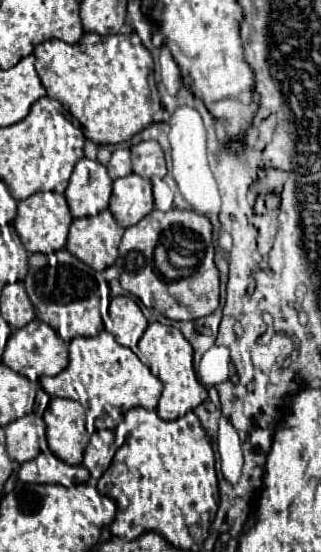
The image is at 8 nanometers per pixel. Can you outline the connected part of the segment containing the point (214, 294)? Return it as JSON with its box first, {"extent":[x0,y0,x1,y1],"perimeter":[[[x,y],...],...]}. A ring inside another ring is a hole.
{"extent":[114,208,220,320],"perimeter":[[[176,208],[170,212],[152,210],[150,216],[126,228],[120,244],[120,256],[114,266],[120,272],[122,288],[140,298],[146,308],[170,320],[196,320],[212,314],[220,304],[220,272],[216,268],[214,254],[216,250],[212,244],[212,224],[208,216],[196,214],[194,210]],[[158,244],[192,260],[192,264],[184,268],[184,278],[170,280],[158,272],[154,264],[154,250]]]}

